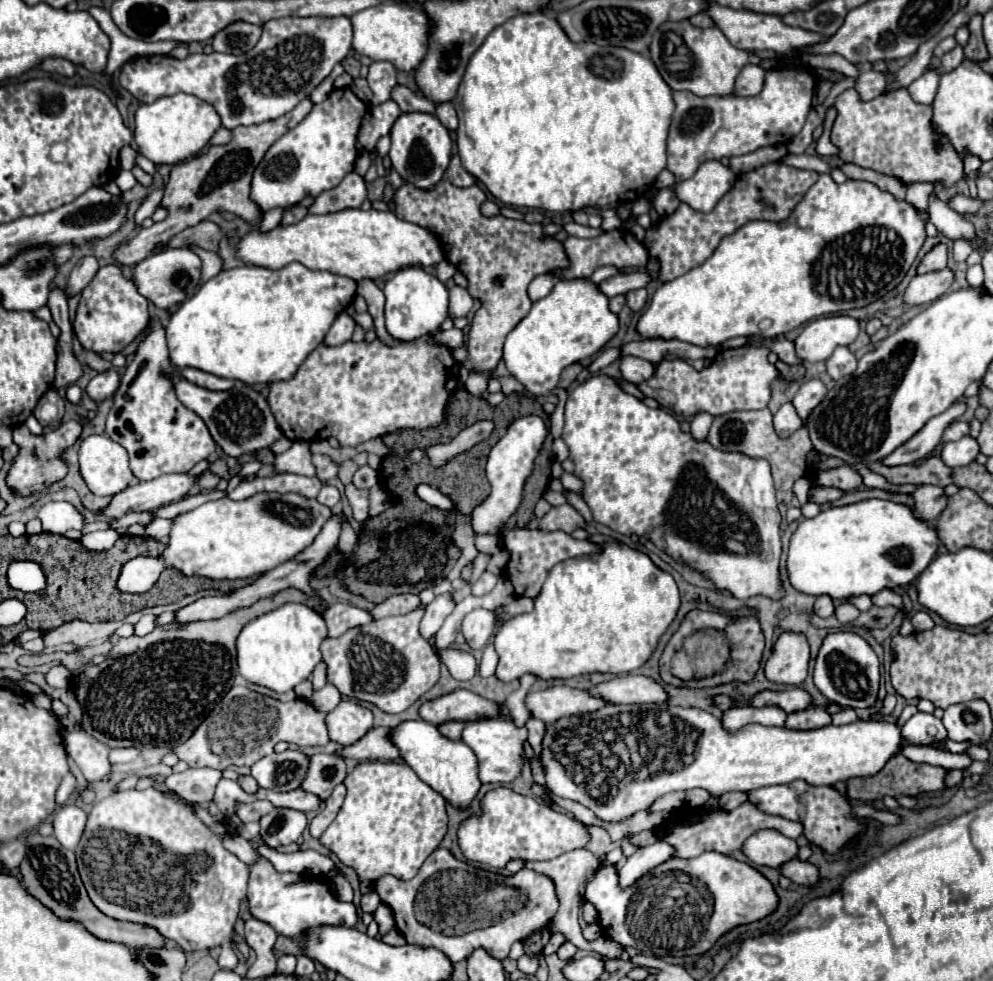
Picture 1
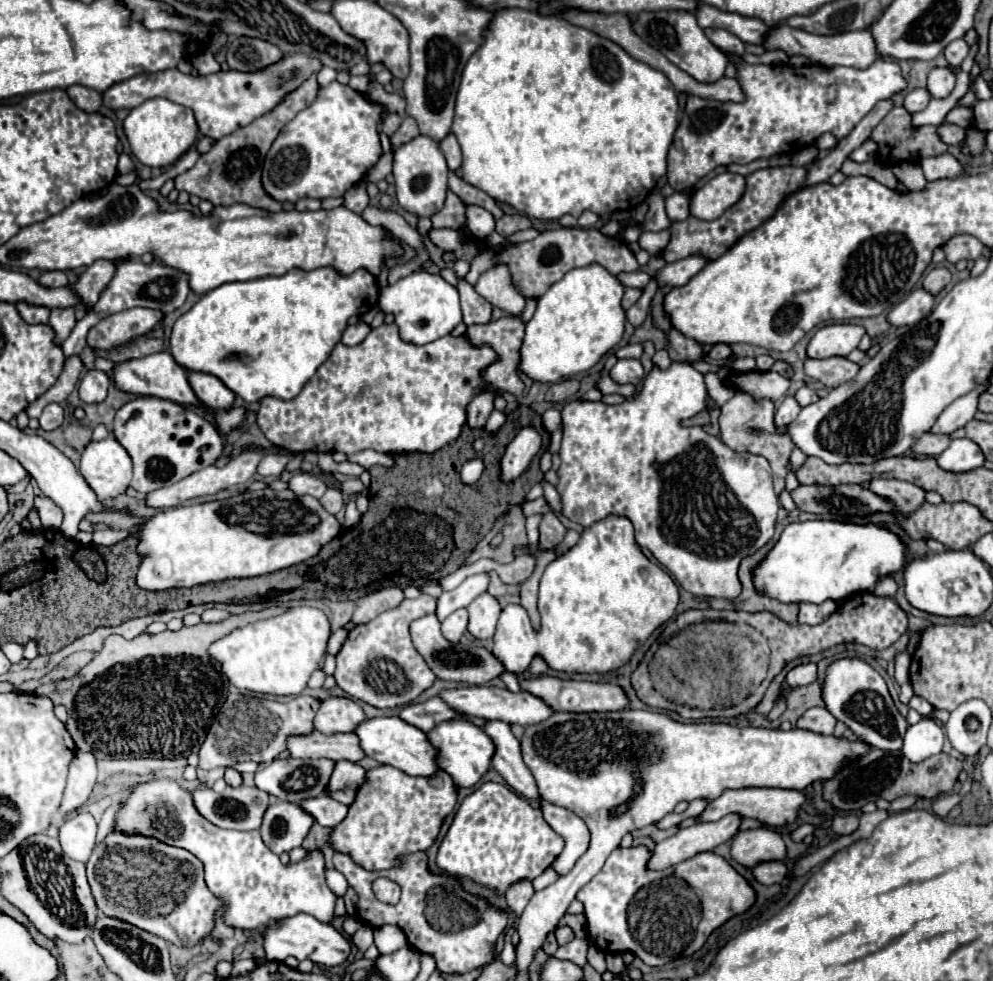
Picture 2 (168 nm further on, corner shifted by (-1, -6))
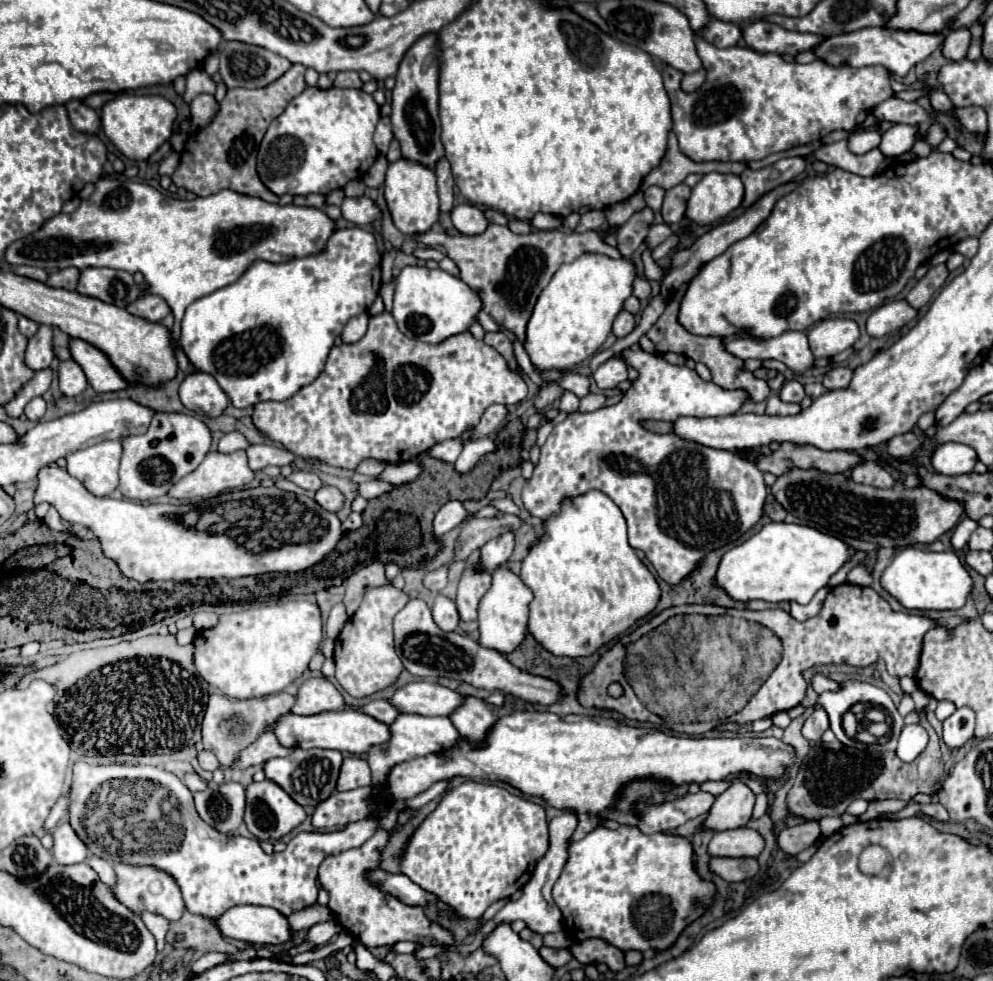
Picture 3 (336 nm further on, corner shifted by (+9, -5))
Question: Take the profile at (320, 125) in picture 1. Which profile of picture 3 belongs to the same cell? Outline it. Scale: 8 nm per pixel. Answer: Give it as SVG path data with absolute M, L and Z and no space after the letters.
M307 86L305 92L295 96L285 112L271 122L259 152L257 152L257 172L261 182L277 196L281 194L329 194L331 190L343 188L349 180L363 178L365 172L377 158L377 148L373 144L373 132L379 122L379 106L371 94L351 88L327 88Z

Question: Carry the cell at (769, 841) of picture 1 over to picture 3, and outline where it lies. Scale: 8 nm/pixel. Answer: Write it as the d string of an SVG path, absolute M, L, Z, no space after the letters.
M735 828L715 832L709 842L709 854L719 858L739 858L739 856L759 856L765 848L763 836L753 828Z

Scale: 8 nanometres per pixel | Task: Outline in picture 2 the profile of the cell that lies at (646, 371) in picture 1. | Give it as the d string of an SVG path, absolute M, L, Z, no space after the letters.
M619 359L615 367L609 371L611 379L615 383L631 383L631 385L641 385L645 371L637 359Z

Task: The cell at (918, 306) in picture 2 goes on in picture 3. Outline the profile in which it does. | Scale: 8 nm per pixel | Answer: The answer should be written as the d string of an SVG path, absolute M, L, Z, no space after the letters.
M895 300L879 306L867 320L867 334L873 338L881 338L917 316L917 310L909 306L907 300Z

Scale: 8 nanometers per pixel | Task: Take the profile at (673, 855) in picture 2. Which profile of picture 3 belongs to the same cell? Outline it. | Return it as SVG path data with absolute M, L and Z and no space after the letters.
M737 782L717 796L715 804L709 810L709 816L701 822L701 830L729 830L741 828L749 822L755 804L755 794L743 784Z

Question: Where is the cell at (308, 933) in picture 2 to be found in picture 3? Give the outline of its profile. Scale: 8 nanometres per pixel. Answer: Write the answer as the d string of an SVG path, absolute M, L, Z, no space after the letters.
M233 906L221 914L215 924L221 934L251 946L287 944L293 936L287 916L265 906Z

